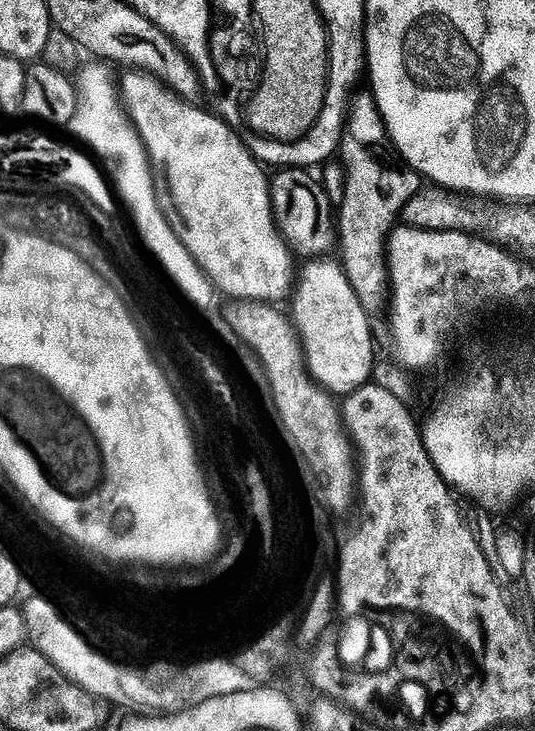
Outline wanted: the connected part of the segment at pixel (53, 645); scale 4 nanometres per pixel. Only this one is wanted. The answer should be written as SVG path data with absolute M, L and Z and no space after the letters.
M35 602L23 604L22 611L25 631L33 648L43 654L72 682L86 689L95 699L104 698L130 710L131 713L149 711L150 692L144 683L143 675L136 674L136 677L125 675L116 663L100 654L90 653L81 636L73 629L74 626L71 623L61 623L60 620L55 620L47 610L46 604L40 605Z

